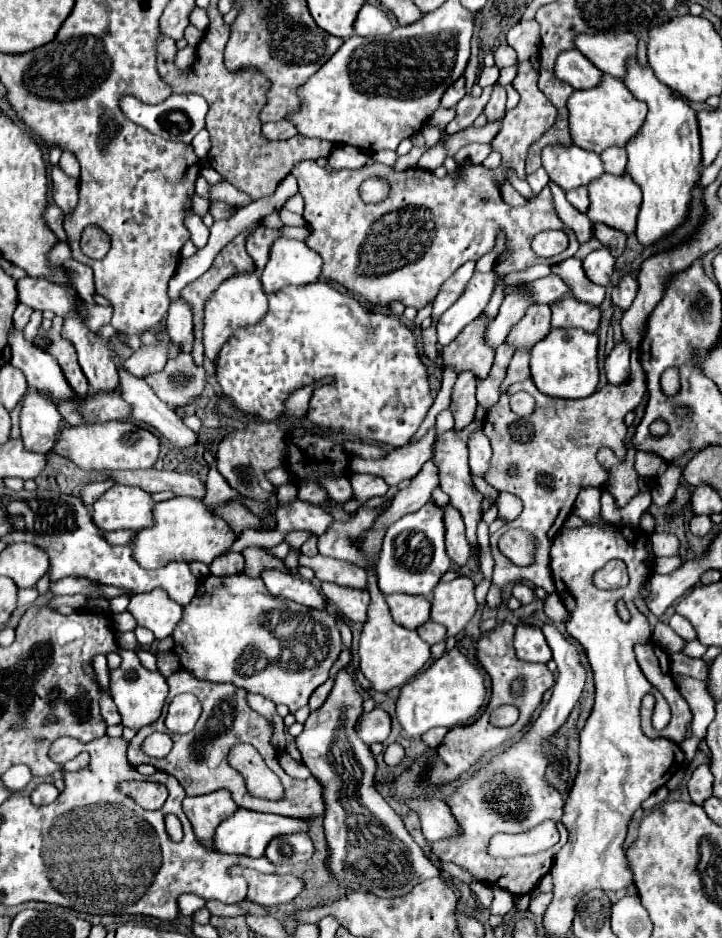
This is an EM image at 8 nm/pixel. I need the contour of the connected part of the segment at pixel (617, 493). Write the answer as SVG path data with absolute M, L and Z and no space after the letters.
M633 447L628 448L625 461L617 461L617 457L611 453L611 449L601 449L597 453L601 465L609 469L609 478L603 488L609 491L617 503L618 507L625 506L633 495L639 493L639 475L633 469L636 450Z

